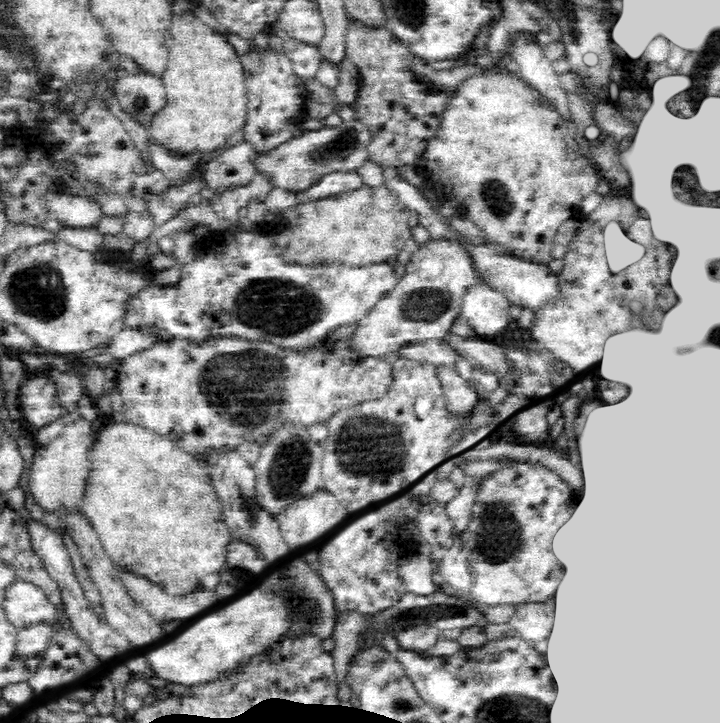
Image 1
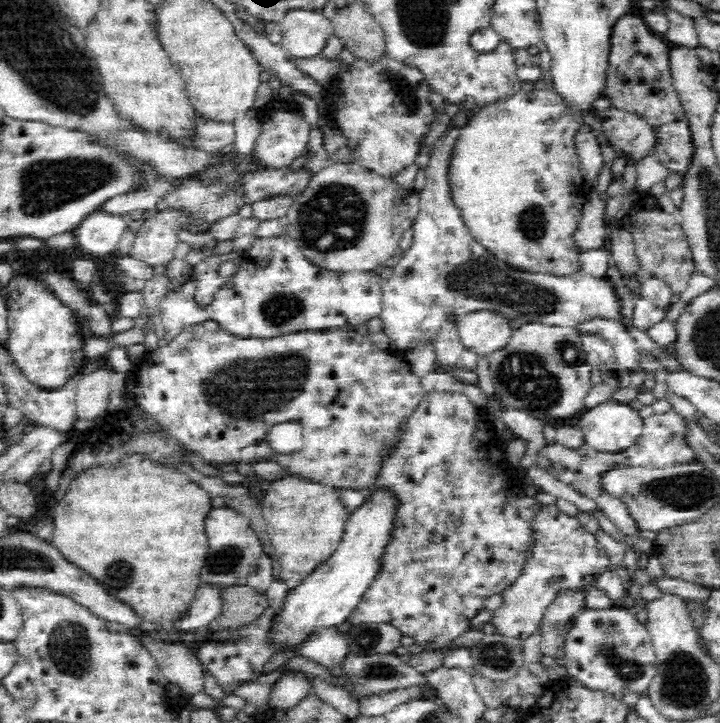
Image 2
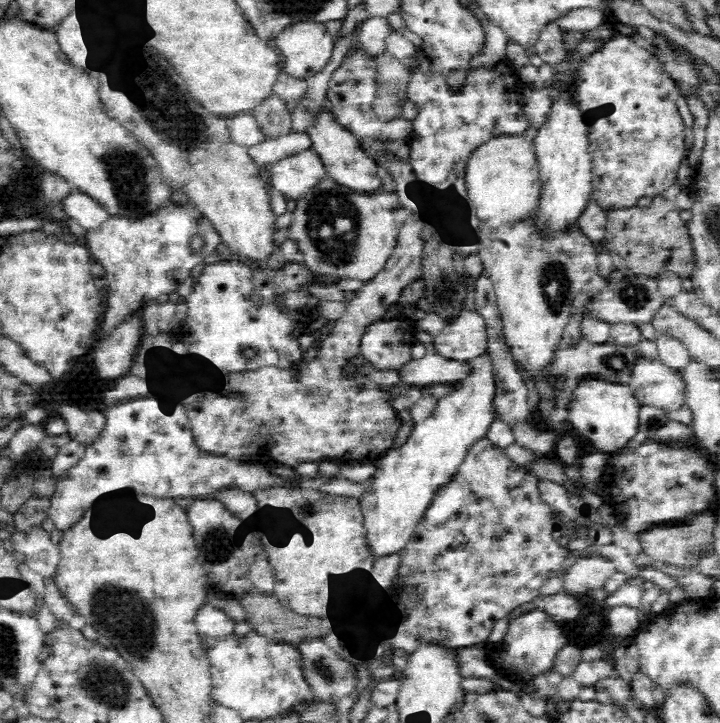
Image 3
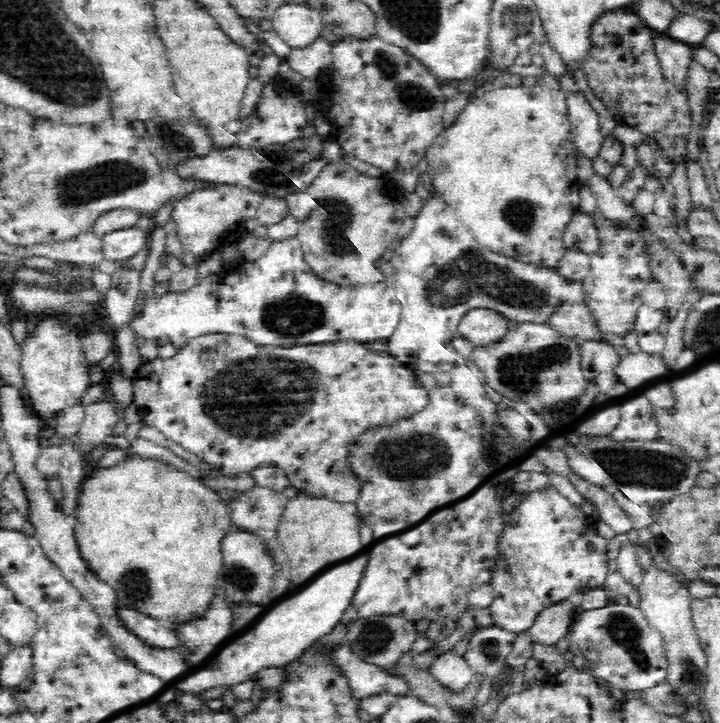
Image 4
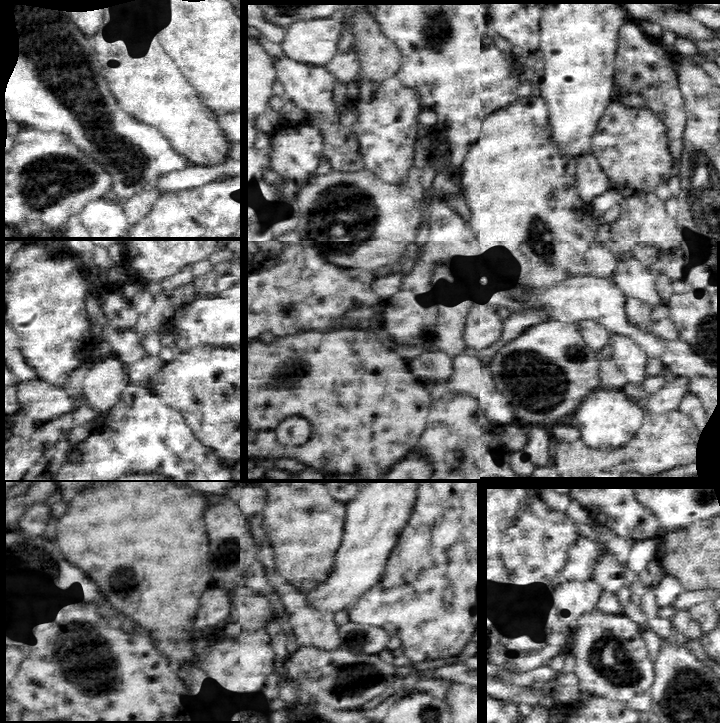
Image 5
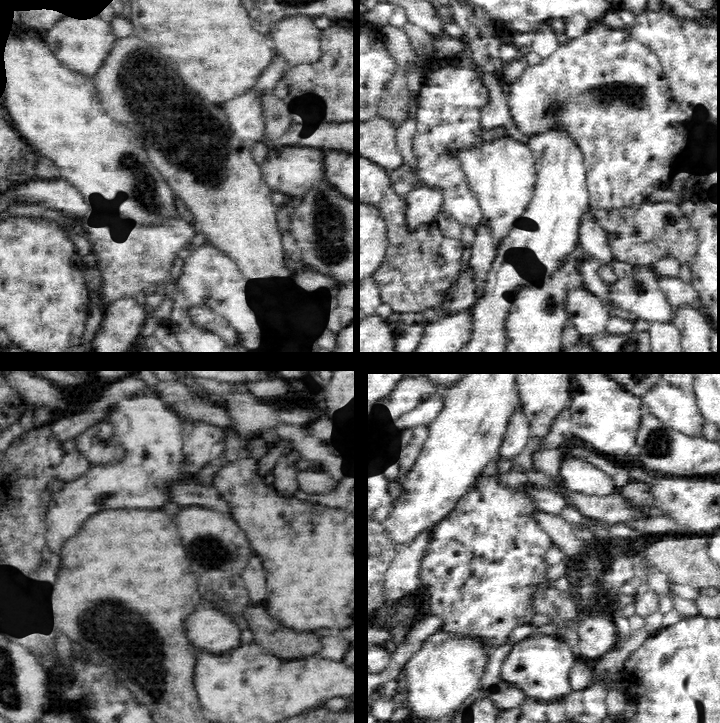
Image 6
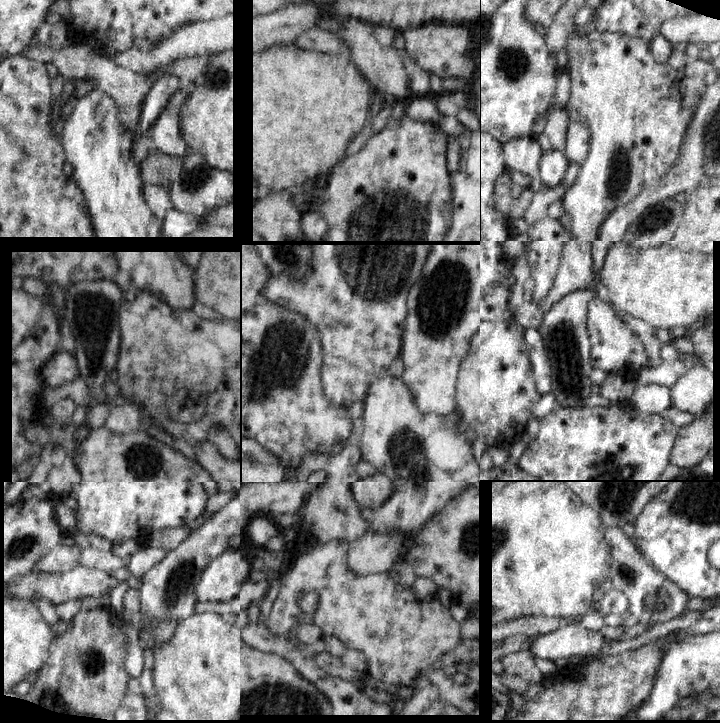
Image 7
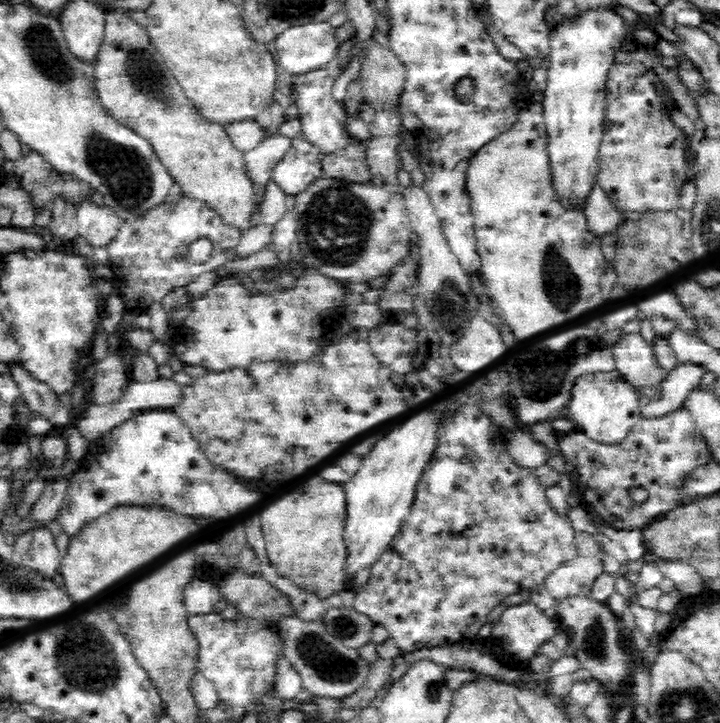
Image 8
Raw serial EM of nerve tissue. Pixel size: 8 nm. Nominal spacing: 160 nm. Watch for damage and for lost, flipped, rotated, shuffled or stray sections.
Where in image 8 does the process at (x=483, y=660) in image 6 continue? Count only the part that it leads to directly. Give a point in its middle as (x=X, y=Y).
(x=414, y=714)

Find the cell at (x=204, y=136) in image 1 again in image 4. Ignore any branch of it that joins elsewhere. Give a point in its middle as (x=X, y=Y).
(x=211, y=71)

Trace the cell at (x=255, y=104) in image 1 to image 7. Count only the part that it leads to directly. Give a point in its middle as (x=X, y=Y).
(x=614, y=348)

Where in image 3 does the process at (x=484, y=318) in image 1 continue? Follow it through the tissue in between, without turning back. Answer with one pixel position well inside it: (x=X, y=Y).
(x=465, y=339)

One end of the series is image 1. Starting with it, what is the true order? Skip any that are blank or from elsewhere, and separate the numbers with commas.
1, 7, 4, 2, 5, 8, 3, 6

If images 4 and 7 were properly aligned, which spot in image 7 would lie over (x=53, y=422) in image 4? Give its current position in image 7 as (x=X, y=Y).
(x=410, y=41)

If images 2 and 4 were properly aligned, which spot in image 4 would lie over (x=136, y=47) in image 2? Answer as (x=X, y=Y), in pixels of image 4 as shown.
(x=129, y=41)

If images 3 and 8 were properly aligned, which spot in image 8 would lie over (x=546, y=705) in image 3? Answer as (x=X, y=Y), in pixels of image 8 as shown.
(x=544, y=700)

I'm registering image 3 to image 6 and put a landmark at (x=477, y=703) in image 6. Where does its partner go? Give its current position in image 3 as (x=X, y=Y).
(x=469, y=691)

